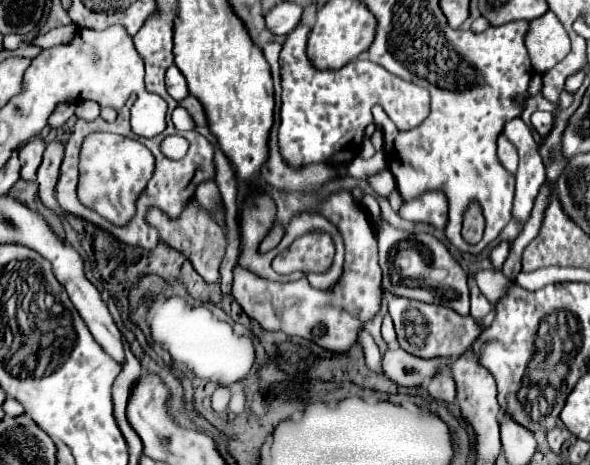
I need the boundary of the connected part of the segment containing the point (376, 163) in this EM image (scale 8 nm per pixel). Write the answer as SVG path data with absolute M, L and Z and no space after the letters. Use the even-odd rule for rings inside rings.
M379 150L379 152L377 152L373 158L369 158L369 160L363 160L361 156L353 158L353 162L349 162L349 166L347 166L347 172L349 172L353 178L357 178L357 180L365 180L367 176L379 172L379 170L385 168L385 166L387 166L385 154L383 154L383 150Z

